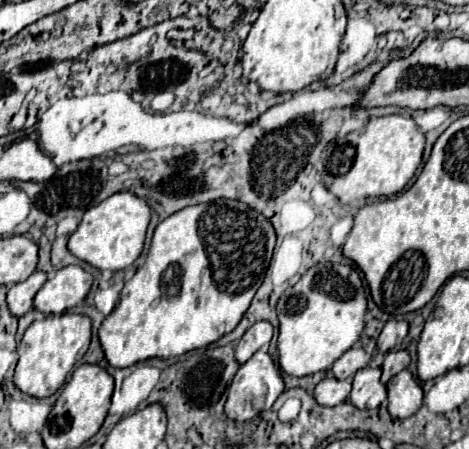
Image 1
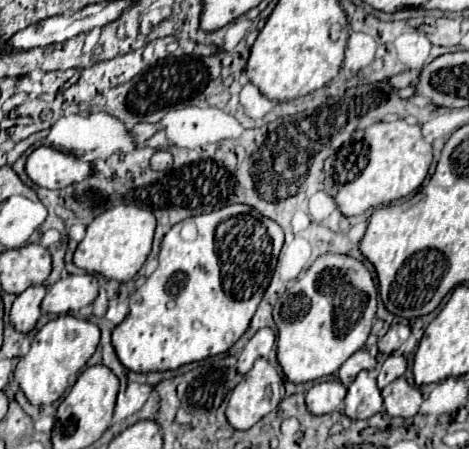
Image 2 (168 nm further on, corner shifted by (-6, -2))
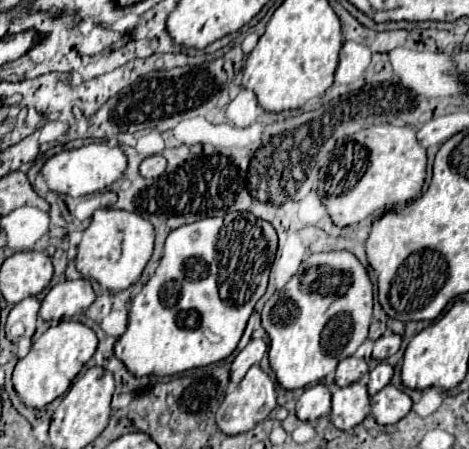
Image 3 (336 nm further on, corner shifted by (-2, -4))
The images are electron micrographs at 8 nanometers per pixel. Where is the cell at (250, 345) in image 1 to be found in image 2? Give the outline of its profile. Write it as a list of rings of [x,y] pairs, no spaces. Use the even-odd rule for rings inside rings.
[[[270,328],[258,330],[258,332],[248,340],[248,344],[244,346],[244,350],[242,350],[240,358],[238,358],[238,372],[240,372],[240,374],[246,374],[246,372],[252,368],[252,364],[254,364],[256,358],[268,356],[270,350],[274,348],[274,340],[276,340],[276,336],[274,336],[274,332],[272,332]]]

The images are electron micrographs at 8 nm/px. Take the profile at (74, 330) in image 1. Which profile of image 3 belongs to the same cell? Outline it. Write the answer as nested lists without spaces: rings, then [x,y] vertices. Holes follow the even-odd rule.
[[[60,322],[56,326],[50,326],[40,338],[34,340],[28,356],[18,360],[14,368],[12,384],[20,400],[28,408],[44,408],[58,396],[66,394],[74,376],[82,370],[82,366],[96,352],[96,344],[98,340],[96,340],[94,330],[80,322]]]

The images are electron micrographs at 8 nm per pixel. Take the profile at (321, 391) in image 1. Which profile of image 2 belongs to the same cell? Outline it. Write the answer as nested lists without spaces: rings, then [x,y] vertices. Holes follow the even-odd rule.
[[[326,380],[314,384],[306,394],[306,408],[310,414],[322,416],[334,412],[342,406],[346,396],[346,386],[340,380]]]

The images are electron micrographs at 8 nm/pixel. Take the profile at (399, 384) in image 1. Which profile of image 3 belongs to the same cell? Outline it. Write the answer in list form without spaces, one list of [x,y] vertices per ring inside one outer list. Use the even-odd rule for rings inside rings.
[[[388,384],[376,396],[370,398],[370,406],[372,416],[376,418],[378,424],[396,424],[410,412],[412,398],[406,392],[398,390],[396,386]]]

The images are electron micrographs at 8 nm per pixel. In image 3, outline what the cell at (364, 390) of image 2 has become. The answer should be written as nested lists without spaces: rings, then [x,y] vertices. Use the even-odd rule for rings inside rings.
[[[354,382],[346,388],[338,388],[332,394],[330,420],[340,430],[356,428],[370,414],[370,396],[364,382]]]

